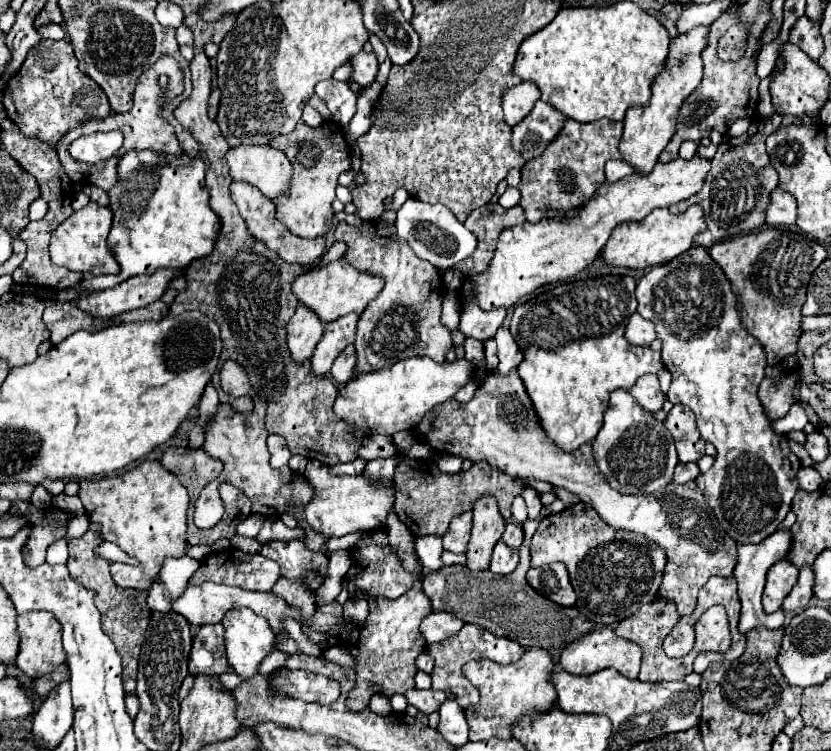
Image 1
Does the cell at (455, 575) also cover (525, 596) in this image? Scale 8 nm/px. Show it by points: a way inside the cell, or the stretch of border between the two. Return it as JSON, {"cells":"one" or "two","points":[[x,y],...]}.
{"cells":"one","points":[[518,599]]}

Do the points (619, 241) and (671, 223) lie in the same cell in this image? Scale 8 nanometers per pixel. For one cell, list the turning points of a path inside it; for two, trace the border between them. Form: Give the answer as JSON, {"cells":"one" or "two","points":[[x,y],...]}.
{"cells":"one","points":[[647,240]]}

